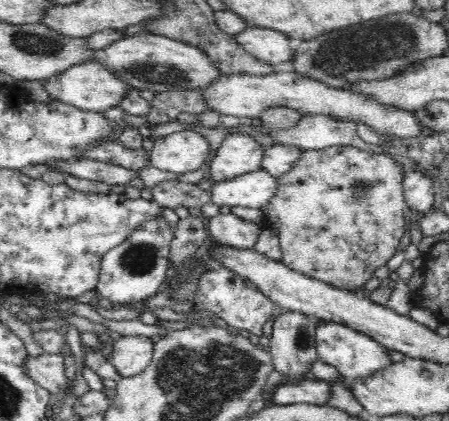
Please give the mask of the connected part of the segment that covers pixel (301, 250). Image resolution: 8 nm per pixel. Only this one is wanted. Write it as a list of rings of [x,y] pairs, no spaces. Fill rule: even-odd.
[[[348,145],[327,146],[320,150],[302,149],[290,170],[279,175],[276,179],[275,192],[272,194],[273,198],[270,198],[268,203],[263,204],[260,208],[262,214],[266,217],[268,228],[274,229],[278,235],[280,248],[282,249],[281,264],[288,266],[291,270],[304,274],[308,278],[324,282],[335,289],[346,290],[348,292],[363,291],[365,283],[375,277],[376,270],[387,266],[388,260],[398,252],[398,246],[400,246],[402,237],[404,237],[404,233],[408,229],[409,214],[402,186],[403,169],[399,163],[396,163],[394,159],[391,159],[385,153],[368,152]]]

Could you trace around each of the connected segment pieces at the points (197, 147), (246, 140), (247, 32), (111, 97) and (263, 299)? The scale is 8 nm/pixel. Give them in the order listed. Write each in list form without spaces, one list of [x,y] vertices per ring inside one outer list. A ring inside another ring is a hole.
[[[192,129],[171,133],[153,143],[148,165],[178,175],[200,170],[209,153],[208,141]]]
[[[228,134],[210,162],[210,178],[215,182],[227,181],[260,168],[263,148],[250,135]]]
[[[246,27],[233,37],[235,44],[242,50],[258,60],[273,65],[290,61],[294,52],[290,49],[286,36],[266,28]]]
[[[86,60],[67,67],[66,70],[60,70],[58,74],[44,78],[41,83],[54,101],[60,101],[64,105],[70,105],[71,108],[90,113],[106,112],[108,108],[116,106],[116,102],[126,94],[126,90],[131,89],[128,85],[122,85],[118,78],[92,60]]]
[[[217,268],[206,274],[206,278],[202,278],[201,292],[197,294],[195,303],[199,307],[205,307],[211,315],[220,317],[222,323],[229,328],[243,333],[253,333],[258,337],[269,330],[274,316],[272,310],[276,305],[256,286],[228,270]]]

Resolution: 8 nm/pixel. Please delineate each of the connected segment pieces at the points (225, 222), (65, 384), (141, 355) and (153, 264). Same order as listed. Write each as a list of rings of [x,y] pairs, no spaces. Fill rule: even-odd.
[[[217,213],[205,219],[207,234],[222,245],[253,249],[261,230],[257,225],[234,214]]]
[[[60,354],[26,356],[24,373],[51,393],[68,392],[71,383],[64,377],[64,357]]]
[[[124,336],[114,342],[109,362],[114,365],[120,378],[136,376],[151,363],[154,346],[151,338],[146,336]]]
[[[164,218],[161,221],[146,222],[136,233],[132,234],[121,246],[110,250],[102,260],[102,274],[96,290],[100,296],[116,304],[140,305],[153,297],[166,282],[169,269],[169,247],[174,229]]]

